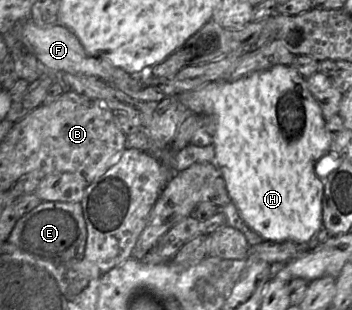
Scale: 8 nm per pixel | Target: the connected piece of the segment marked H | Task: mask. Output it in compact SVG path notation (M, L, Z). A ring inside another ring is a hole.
M276 65L270 69L252 73L234 81L215 81L194 90L188 90L177 95L179 101L196 116L213 118L215 132L212 146L214 147L213 163L224 179L227 193L231 202L236 206L244 222L265 241L292 241L298 244L310 243L322 231L322 196L324 180L316 173L318 160L330 153L330 135L326 129L321 108L306 85L306 78L302 77L291 65Z

